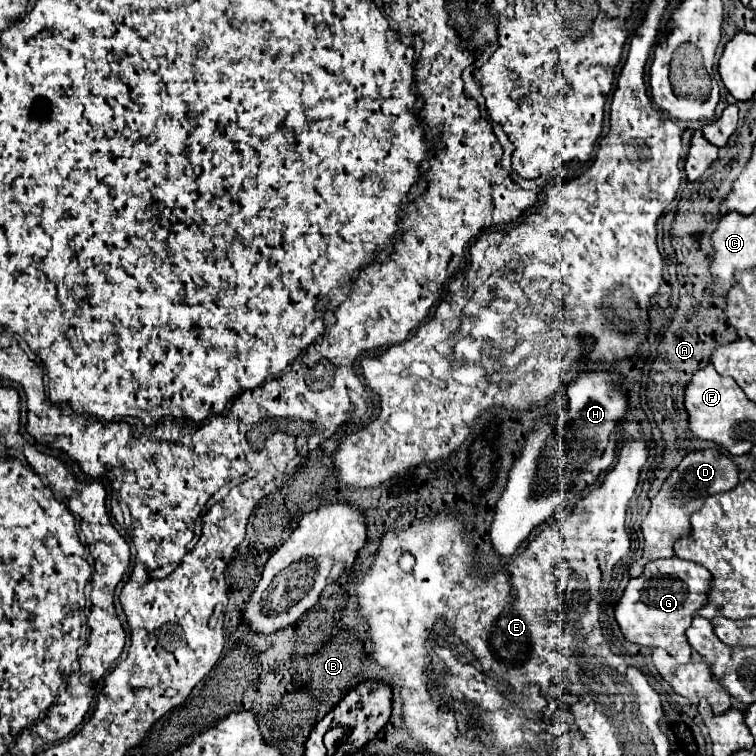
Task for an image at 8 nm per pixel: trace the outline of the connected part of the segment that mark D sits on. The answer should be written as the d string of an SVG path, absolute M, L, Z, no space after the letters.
M699 450L689 452L679 466L669 474L669 478L663 482L657 496L651 500L651 508L641 522L641 532L645 538L643 556L649 560L657 558L671 558L673 544L677 538L689 534L689 516L703 506L705 498L709 494L719 494L723 490L729 490L731 486L737 486L739 482L739 470L733 464L731 456L725 456L717 450Z

